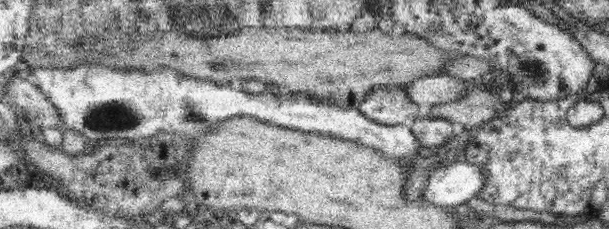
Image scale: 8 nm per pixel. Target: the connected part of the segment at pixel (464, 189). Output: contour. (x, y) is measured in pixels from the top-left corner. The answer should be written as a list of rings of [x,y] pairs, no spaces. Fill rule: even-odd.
[[[457,159],[455,162],[449,163],[443,168],[439,168],[429,176],[429,181],[424,194],[427,203],[452,208],[458,205],[463,205],[471,198],[480,198],[487,181],[487,169],[467,163],[462,159]]]

